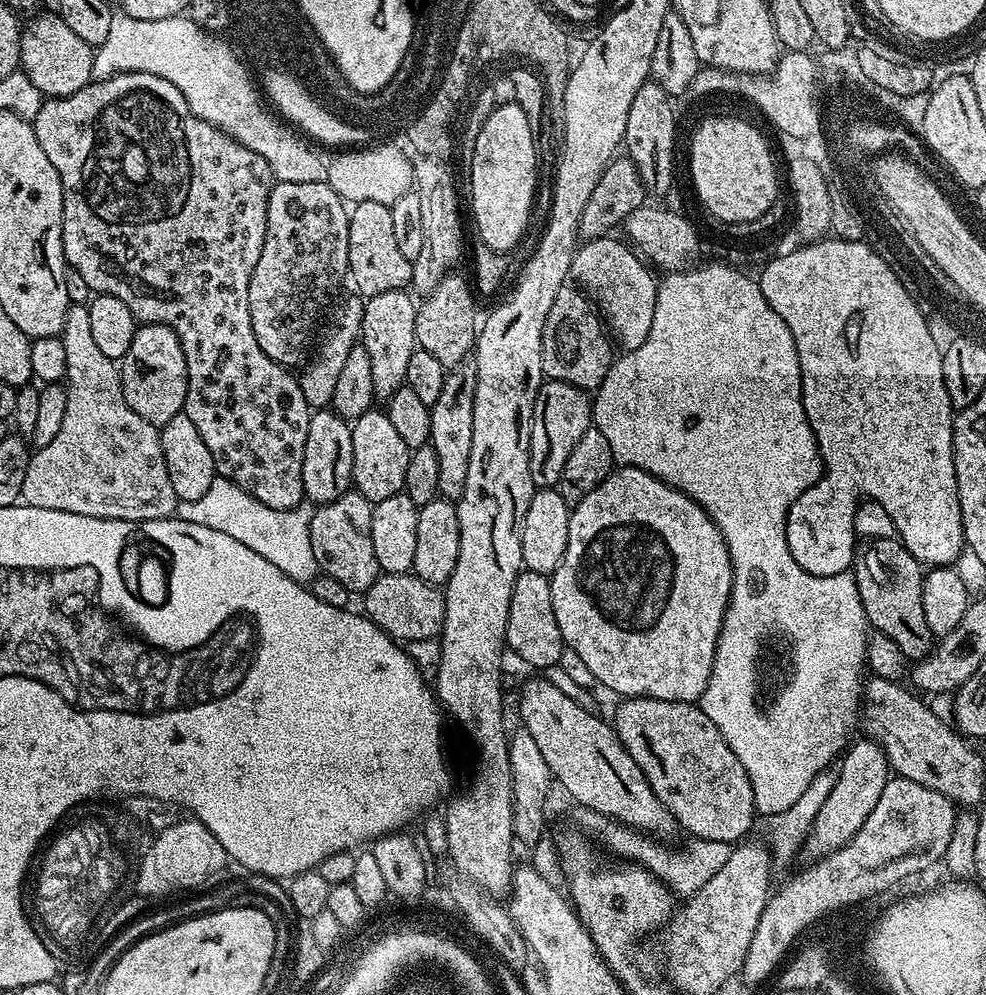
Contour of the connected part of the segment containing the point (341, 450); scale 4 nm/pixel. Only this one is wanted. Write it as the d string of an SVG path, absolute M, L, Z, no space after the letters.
M316 410L312 412L310 418L310 426L308 427L308 433L306 434L306 450L304 451L304 457L302 458L302 486L304 487L305 497L310 501L313 500L313 505L319 506L322 504L329 504L334 502L334 498L338 498L344 492L349 491L353 487L352 483L352 467L354 466L354 442L352 441L352 425L344 417L339 416L335 410Z

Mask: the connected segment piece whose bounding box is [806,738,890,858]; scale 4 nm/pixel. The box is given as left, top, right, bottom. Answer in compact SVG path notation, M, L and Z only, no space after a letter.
M858 740L849 743L843 753L838 764L834 790L830 790L830 798L826 798L822 810L818 810L818 818L814 818L812 828L808 831L806 852L809 852L812 858L826 856L838 850L846 842L850 842L854 834L858 834L862 822L870 818L870 810L878 806L878 798L882 798L882 790L890 778L888 759L883 750L872 740Z

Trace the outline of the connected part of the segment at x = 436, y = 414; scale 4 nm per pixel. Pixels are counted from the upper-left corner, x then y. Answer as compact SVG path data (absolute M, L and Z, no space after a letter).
M457 366L445 375L442 394L438 394L438 402L430 406L430 445L437 454L439 469L437 490L443 499L453 502L462 498L466 490L466 470L470 470L470 442L474 442L475 389L475 367Z

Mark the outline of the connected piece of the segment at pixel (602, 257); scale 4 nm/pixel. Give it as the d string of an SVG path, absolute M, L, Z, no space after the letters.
M603 238L581 243L572 255L571 279L582 289L582 292L598 309L607 331L614 337L615 343L621 344L624 352L633 352L642 342L646 342L646 334L650 334L650 326L654 322L654 306L656 305L657 277L652 277L653 269L625 241Z

